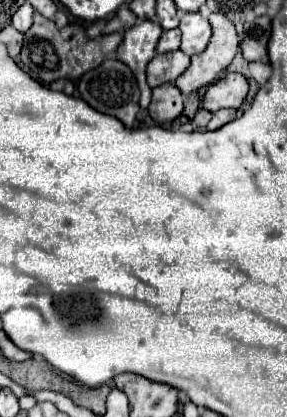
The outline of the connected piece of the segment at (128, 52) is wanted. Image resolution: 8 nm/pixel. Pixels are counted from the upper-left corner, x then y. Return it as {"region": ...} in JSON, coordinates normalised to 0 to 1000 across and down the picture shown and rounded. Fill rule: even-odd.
{"region":[[[502,48],[467,58],[439,72],[432,101],[404,120],[404,139],[453,158],[467,173],[481,206],[488,206],[488,259],[516,264],[523,249],[523,206],[509,201],[509,153],[544,134],[544,106],[564,82],[564,67],[551,53]]]}

